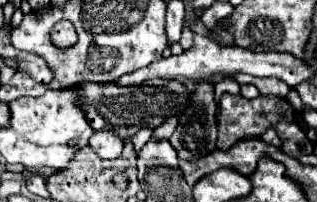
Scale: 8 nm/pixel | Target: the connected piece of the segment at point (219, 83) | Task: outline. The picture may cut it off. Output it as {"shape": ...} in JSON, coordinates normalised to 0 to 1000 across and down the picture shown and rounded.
{"shape":[[[688,386],[681,396],[681,505],[688,525],[700,465],[757,465],[757,416],[738,386]]]}

